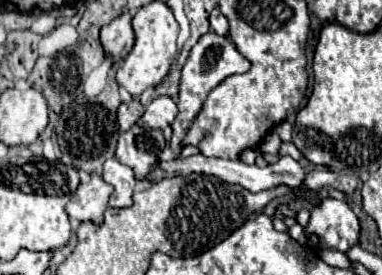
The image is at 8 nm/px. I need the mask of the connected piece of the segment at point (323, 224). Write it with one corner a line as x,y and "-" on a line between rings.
326,197
322,199
318,205
312,207
310,211
310,223
304,229
306,235
314,233
320,239
322,247
328,247
324,241
326,229
336,229
340,241
336,247
336,251
346,251
352,245
358,245
360,241
360,223
358,217
354,215
354,211
348,207
348,203
344,199
336,199
336,197

